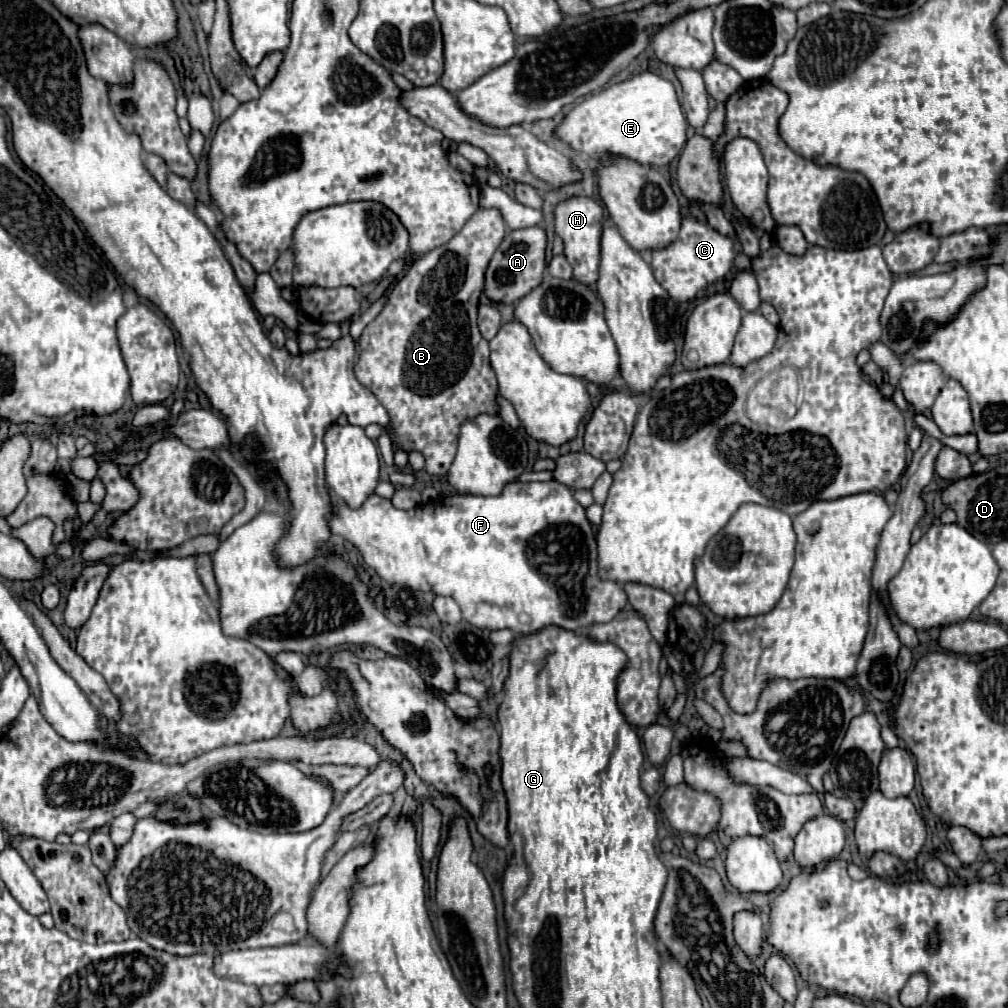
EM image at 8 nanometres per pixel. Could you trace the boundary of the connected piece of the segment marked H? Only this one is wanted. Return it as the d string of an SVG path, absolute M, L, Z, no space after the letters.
M573 197L557 205L555 209L555 233L565 243L565 257L573 267L573 277L583 285L595 287L599 277L601 259L601 231L603 231L603 207L589 197Z

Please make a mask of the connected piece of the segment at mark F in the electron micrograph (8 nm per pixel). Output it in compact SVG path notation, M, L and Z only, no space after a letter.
M515 481L509 483L501 495L497 497L477 497L477 495L449 495L449 497L441 497L435 503L427 503L427 505L419 505L415 509L409 511L399 511L391 505L389 499L381 499L377 495L371 495L359 509L351 509L347 507L343 501L335 499L335 513L329 521L329 527L335 535L351 541L359 553L363 555L365 563L369 567L373 567L379 577L391 585L403 585L409 589L417 589L417 591L433 591L435 595L447 595L453 597L457 601L457 605L461 607L463 619L469 621L473 627L477 629L513 629L515 635L529 635L529 633L537 633L549 625L557 625L561 629L569 629L573 633L583 633L583 629L595 625L595 623L607 623L611 621L625 605L627 605L627 595L623 591L623 587L615 581L601 581L597 577L597 545L595 545L595 533L591 529L591 523L585 517L585 509L573 499L573 491L559 483L559 481L549 481L549 483L523 483L523 481Z

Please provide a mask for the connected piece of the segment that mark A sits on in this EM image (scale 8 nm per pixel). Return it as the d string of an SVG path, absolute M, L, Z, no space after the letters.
M543 227L509 231L489 263L485 275L485 295L491 301L515 303L527 293L531 293L537 285L541 285L543 271L545 271L545 247L547 247L547 235Z

